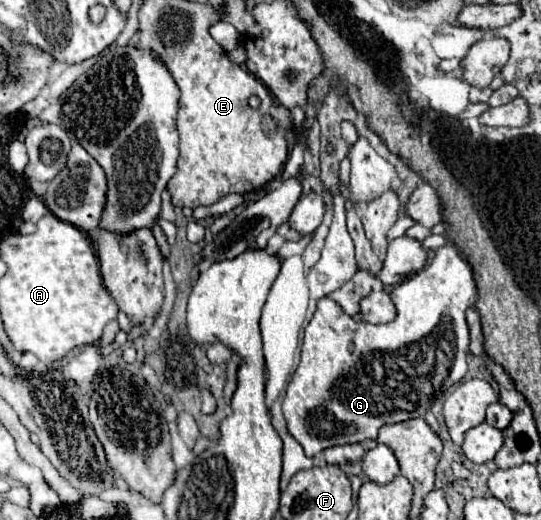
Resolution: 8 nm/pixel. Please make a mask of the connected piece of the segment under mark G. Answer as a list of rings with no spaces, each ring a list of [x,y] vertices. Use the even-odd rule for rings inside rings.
[[[447,242],[423,270],[407,276],[393,288],[391,298],[397,308],[397,318],[389,324],[355,322],[331,298],[321,298],[317,304],[315,316],[305,328],[301,364],[291,378],[283,400],[287,428],[309,458],[333,446],[377,438],[383,424],[423,418],[427,408],[431,408],[451,384],[457,384],[467,374],[465,358],[469,350],[469,328],[465,312],[475,306],[477,284],[463,250],[457,244]]]

